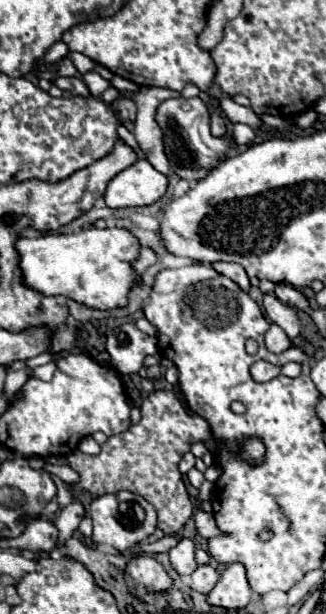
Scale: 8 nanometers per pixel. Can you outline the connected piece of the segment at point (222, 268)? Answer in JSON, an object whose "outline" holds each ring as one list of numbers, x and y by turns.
{"outline":[[213,263,213,267,221,273,221,275,227,275,229,279,233,279,245,293,249,293,251,289,251,283,249,283,249,277,245,273,245,269,237,263]]}

